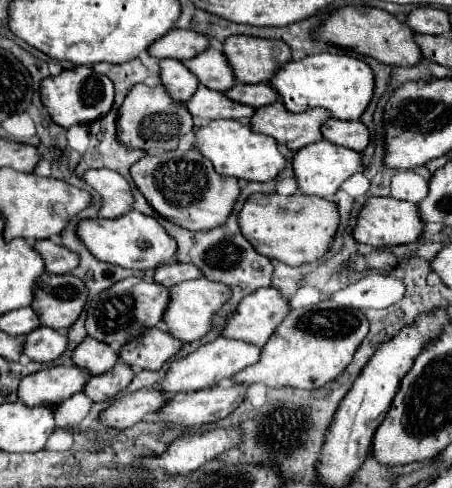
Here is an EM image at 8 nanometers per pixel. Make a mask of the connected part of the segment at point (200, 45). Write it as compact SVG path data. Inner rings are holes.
M172 29L166 35L162 35L160 39L156 39L148 47L148 53L159 59L173 58L182 61L202 53L206 47L208 47L208 39L200 37L200 33Z

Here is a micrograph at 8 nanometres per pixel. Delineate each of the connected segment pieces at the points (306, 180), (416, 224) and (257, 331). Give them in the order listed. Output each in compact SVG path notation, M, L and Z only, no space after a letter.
M318 141L318 143L306 145L292 159L294 179L298 183L298 189L302 195L308 195L308 197L332 197L340 189L342 181L346 181L360 167L362 167L360 153L332 145L330 141Z
M368 197L364 207L358 213L358 223L352 229L352 237L362 243L362 245L404 245L412 243L420 237L422 233L422 221L418 215L418 207L412 203L402 203L402 201L392 201L390 197Z
M274 287L258 289L256 293L244 297L238 303L236 311L228 315L226 327L220 337L232 337L236 341L246 341L260 347L264 345L264 341L268 341L272 329L280 325L284 313L288 311L288 301L280 295L280 291L276 291Z

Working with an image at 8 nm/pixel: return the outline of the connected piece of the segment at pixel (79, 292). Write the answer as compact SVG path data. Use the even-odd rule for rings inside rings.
M50 275L38 277L32 309L36 311L40 325L56 331L68 329L86 305L86 287L78 277Z

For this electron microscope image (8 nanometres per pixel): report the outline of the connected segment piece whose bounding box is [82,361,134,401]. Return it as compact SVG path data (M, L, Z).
M120 361L116 363L116 369L110 369L104 375L92 375L84 385L82 393L92 401L108 401L110 397L116 397L120 391L124 391L132 377L134 371L128 369L128 365L122 365Z

